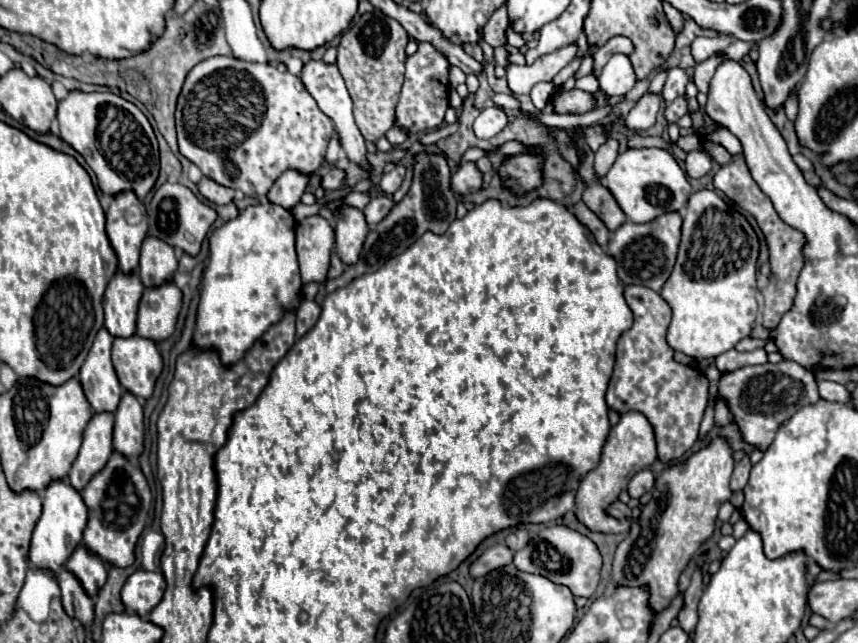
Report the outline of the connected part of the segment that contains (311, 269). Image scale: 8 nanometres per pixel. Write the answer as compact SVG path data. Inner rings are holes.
M313 215L297 223L297 259L303 283L323 283L327 279L333 241L335 233L323 217Z

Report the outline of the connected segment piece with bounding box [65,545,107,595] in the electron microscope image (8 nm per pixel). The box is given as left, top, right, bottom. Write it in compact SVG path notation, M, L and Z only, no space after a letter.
M79 545L67 565L65 565L71 573L75 573L75 577L85 585L85 591L89 595L95 595L99 591L99 587L105 583L107 577L107 565L101 557L97 557L95 553L91 553L85 545Z

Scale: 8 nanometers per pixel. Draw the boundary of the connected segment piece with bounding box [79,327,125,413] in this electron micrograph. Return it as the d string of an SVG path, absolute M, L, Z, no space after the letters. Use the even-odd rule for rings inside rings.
M103 327L97 333L93 347L85 359L85 365L79 373L85 397L95 413L115 411L121 401L121 395L125 393L111 363L111 345L113 335Z

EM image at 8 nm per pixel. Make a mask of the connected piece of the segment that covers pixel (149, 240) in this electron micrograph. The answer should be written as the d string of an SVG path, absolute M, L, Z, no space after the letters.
M145 237L141 245L141 259L139 259L139 277L145 287L161 285L173 279L177 271L177 257L173 247L159 237Z

